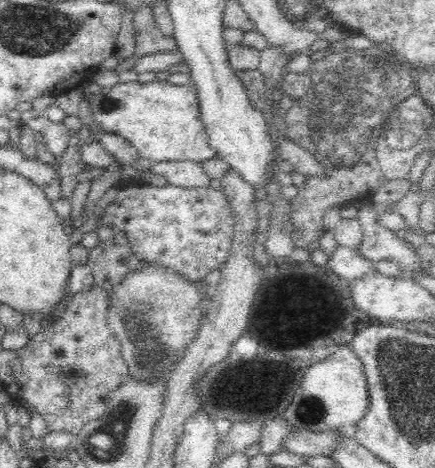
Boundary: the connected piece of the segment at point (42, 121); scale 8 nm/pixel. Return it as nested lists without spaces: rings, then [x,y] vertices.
[[[37,116],[39,120],[27,120],[25,124],[33,130],[33,132],[41,132],[47,144],[47,150],[55,156],[55,158],[63,158],[63,154],[67,152],[67,146],[71,142],[71,130],[63,126],[63,122],[51,122],[49,118]]]

